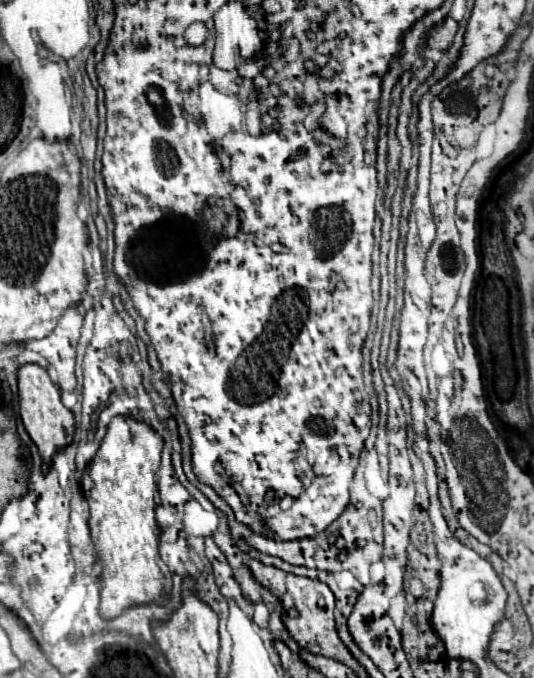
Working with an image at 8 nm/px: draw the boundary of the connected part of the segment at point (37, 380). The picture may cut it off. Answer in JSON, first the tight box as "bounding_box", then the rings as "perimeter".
{"bounding_box":[18,364,74,472],"perimeter":[[[36,364],[22,366],[18,370],[18,394],[20,394],[20,418],[30,434],[32,442],[36,444],[40,458],[42,458],[42,472],[50,470],[54,454],[70,446],[74,438],[74,414],[62,404],[58,388],[52,384],[48,372]]]}

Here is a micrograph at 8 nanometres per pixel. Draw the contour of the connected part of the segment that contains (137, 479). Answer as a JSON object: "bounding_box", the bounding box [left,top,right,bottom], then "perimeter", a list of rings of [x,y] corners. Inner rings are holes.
{"bounding_box":[90,416,170,618],"perimeter":[[[116,416],[106,430],[106,436],[92,460],[90,468],[90,478],[94,482],[90,490],[90,534],[96,546],[98,560],[102,562],[102,600],[100,600],[100,614],[104,618],[114,618],[122,610],[134,604],[144,604],[144,602],[166,602],[170,594],[170,572],[166,564],[162,564],[158,556],[158,534],[156,534],[156,518],[154,518],[154,508],[156,508],[156,472],[160,466],[160,452],[162,452],[164,440],[162,436],[146,422],[136,420],[132,416]]]}

